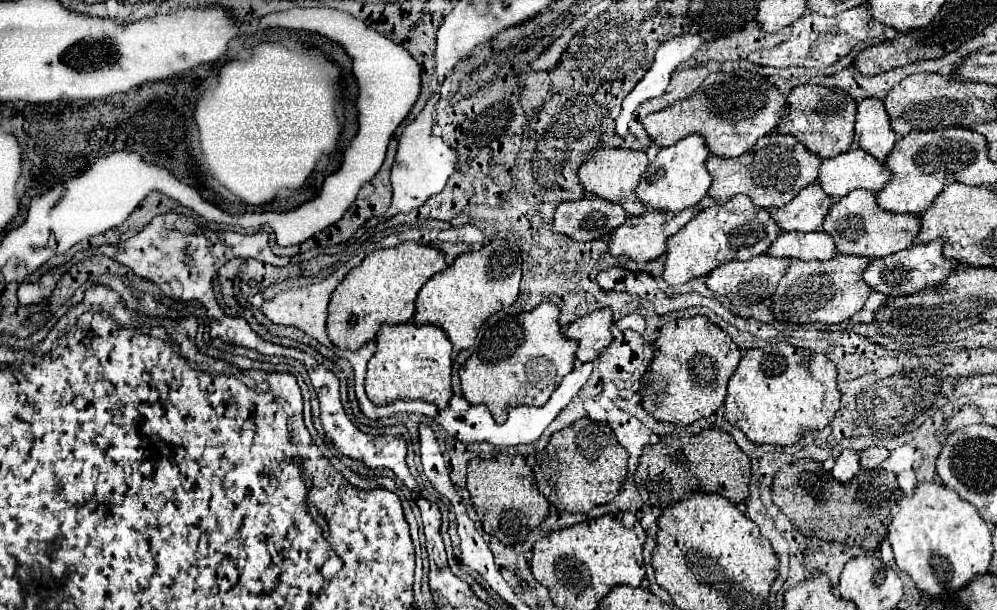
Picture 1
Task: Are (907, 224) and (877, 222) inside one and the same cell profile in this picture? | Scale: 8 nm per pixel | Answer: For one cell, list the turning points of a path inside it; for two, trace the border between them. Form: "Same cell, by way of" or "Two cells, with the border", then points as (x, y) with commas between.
Same cell, by way of (892, 226)

